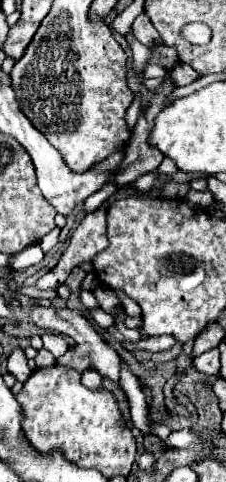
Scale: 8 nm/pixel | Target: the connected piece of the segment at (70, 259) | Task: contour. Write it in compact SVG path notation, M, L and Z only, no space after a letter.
M101 207L95 213L85 215L85 219L73 231L71 243L67 251L61 255L59 263L49 273L45 273L41 279L37 279L35 288L45 290L49 289L49 283L55 283L55 285L63 283L75 265L91 263L99 251L105 251L107 247L105 213L107 213L105 207Z

